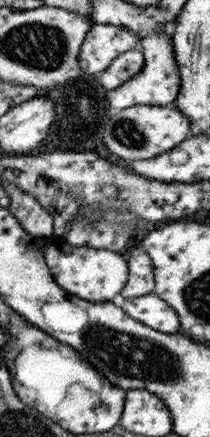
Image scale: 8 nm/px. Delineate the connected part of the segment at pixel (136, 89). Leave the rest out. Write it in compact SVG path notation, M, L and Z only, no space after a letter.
M168 22L166 27L159 27L147 33L140 39L138 49L143 53L143 66L125 84L105 92L105 99L113 111L135 105L167 107L171 106L177 98L181 79L179 79L179 69L177 69L173 47L171 47L171 31L165 32L170 25L172 22Z

